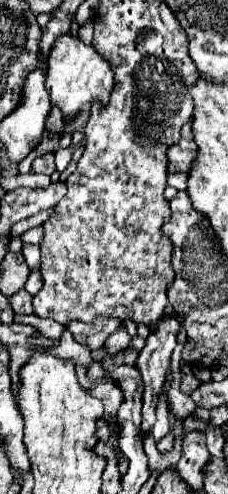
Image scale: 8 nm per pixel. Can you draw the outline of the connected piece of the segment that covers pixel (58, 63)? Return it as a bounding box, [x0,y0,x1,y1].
[45,35,113,115]

